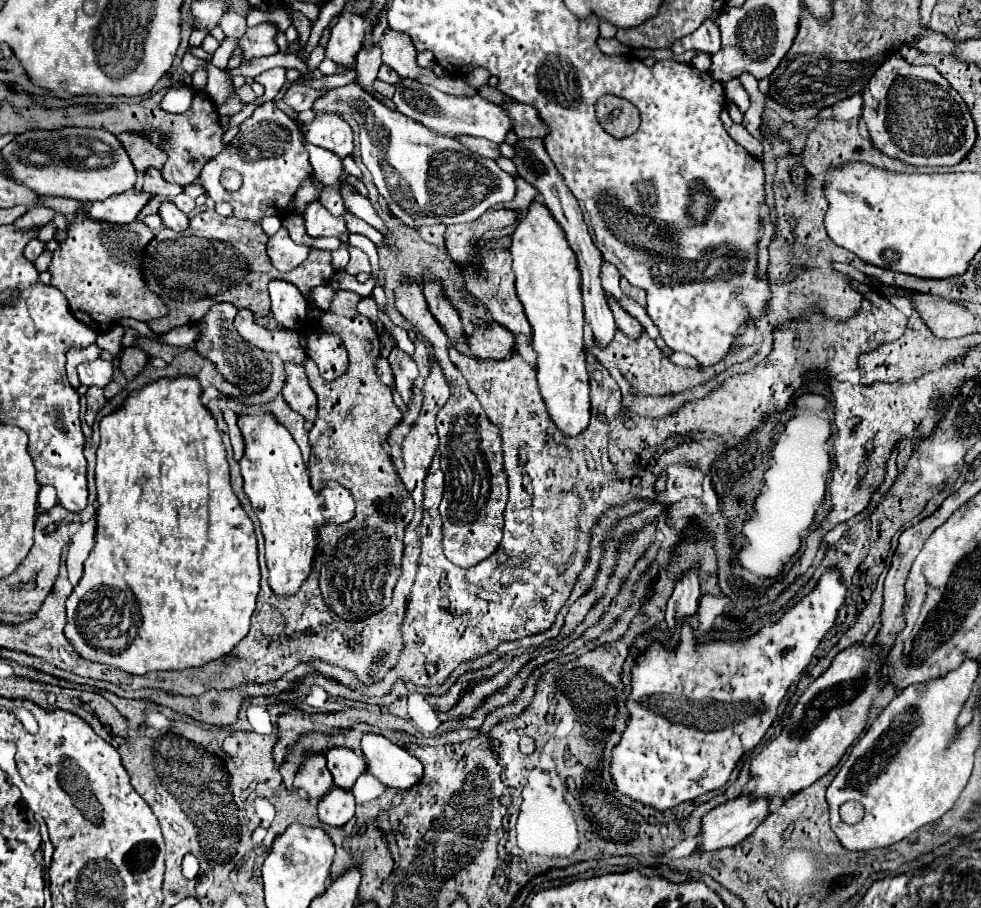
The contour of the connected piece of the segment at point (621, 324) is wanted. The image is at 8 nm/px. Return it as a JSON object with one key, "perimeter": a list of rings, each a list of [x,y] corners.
{"perimeter":[[[608,301],[608,303],[610,303],[610,307],[612,307],[614,319],[616,319],[616,327],[618,327],[620,331],[624,331],[628,337],[638,337],[640,331],[642,331],[642,325],[640,325],[634,317],[630,317],[616,301]]]}

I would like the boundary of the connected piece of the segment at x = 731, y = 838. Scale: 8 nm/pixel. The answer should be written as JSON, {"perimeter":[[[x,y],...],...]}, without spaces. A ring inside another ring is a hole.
{"perimeter":[[[740,795],[734,797],[718,807],[714,807],[704,819],[702,819],[702,845],[698,847],[700,851],[716,851],[722,847],[732,847],[736,843],[740,843],[742,839],[746,839],[750,833],[754,833],[760,823],[764,823],[764,819],[770,815],[770,799],[768,797],[752,797],[748,795]]]}

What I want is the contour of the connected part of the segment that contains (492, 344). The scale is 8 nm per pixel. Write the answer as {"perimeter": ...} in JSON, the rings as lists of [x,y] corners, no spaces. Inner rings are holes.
{"perimeter":[[[496,321],[475,326],[472,335],[466,340],[473,355],[479,359],[506,359],[514,349],[512,333]]]}

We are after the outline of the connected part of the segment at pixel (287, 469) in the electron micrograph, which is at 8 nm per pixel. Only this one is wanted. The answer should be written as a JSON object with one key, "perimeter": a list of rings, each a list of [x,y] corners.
{"perimeter":[[[272,413],[258,417],[238,415],[238,427],[244,437],[244,457],[238,465],[244,477],[244,491],[266,539],[266,563],[270,571],[268,583],[276,595],[294,595],[310,575],[320,527],[326,521],[346,523],[346,519],[352,519],[354,499],[348,495],[348,489],[338,483],[328,483],[322,497],[314,495],[300,447]]]}

